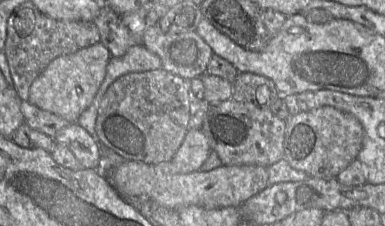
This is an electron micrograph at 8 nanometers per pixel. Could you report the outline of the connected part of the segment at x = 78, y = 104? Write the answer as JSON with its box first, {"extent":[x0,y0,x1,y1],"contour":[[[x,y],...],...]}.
{"extent":[25,42,111,123],"contour":[[[100,42],[53,59],[33,80],[25,100],[41,110],[56,114],[69,123],[76,123],[87,109],[106,75],[111,58],[109,50]]]}

